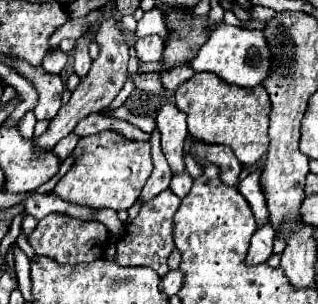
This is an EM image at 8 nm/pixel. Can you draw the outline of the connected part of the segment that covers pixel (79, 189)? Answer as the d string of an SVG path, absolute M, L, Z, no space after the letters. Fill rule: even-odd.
M105 129L95 135L81 137L73 151L73 165L61 177L53 193L63 201L93 207L93 209L129 209L141 195L141 189L151 175L151 147L147 141L127 139L115 129Z

